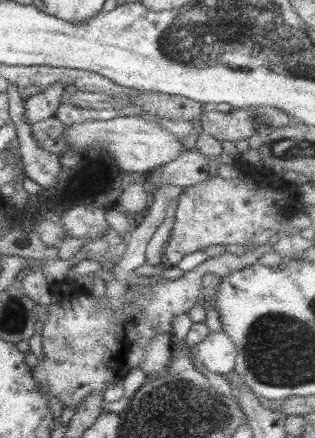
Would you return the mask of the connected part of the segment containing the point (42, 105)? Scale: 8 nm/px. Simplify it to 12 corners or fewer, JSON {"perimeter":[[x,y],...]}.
{"perimeter":[[49,84],[23,104],[28,126],[54,116],[64,87]]}

